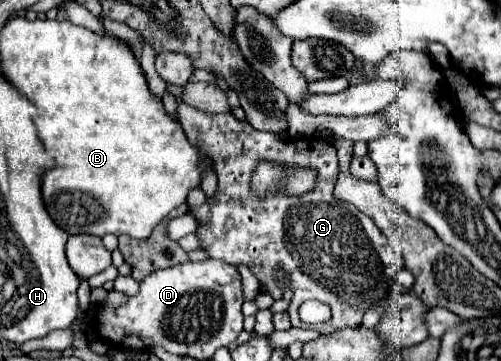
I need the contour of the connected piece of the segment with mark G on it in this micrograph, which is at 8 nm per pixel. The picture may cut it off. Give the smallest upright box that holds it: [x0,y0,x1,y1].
[177,103,395,335]

